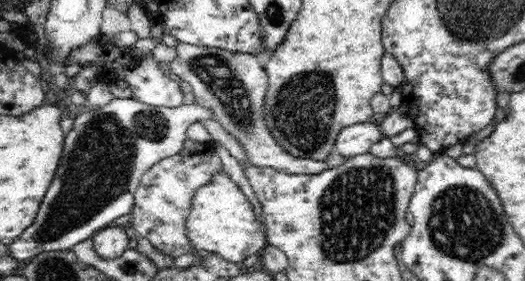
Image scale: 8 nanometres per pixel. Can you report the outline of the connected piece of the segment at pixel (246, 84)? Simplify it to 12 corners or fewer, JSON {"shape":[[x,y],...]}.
{"shape":[[178,42],[167,64],[248,165],[314,175],[263,117],[258,57]]}

